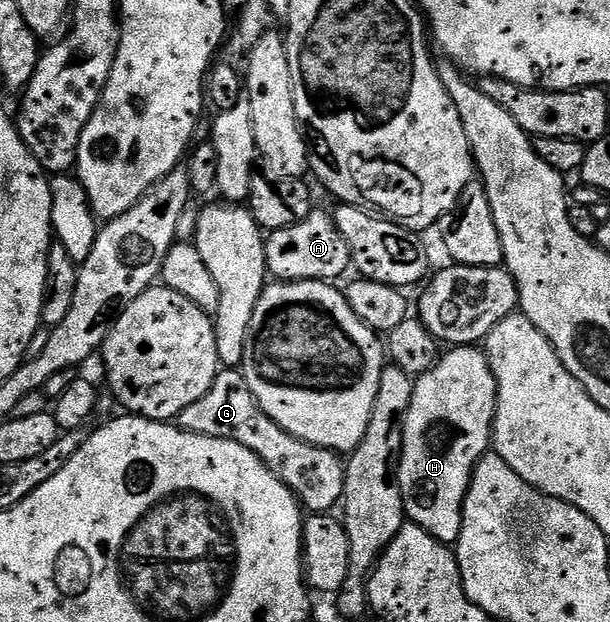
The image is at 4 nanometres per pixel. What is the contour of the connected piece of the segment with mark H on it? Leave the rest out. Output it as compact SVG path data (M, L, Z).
M455 346L444 351L434 368L415 380L413 402L403 427L403 453L399 459L399 489L403 491L406 519L424 528L433 539L454 545L463 525L463 503L471 485L477 462L488 455L493 444L497 382L487 361L486 351L479 346Z

